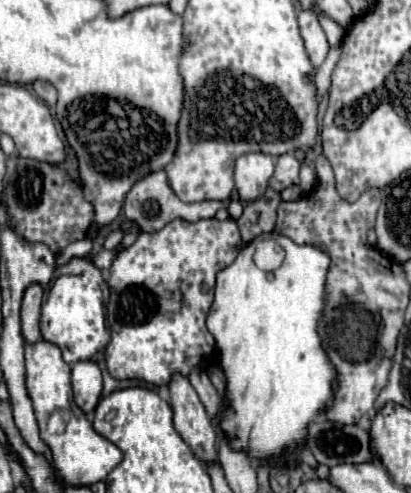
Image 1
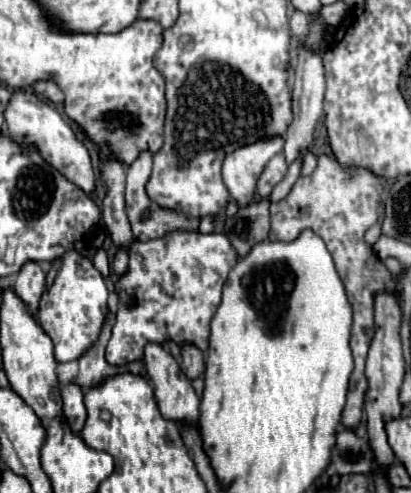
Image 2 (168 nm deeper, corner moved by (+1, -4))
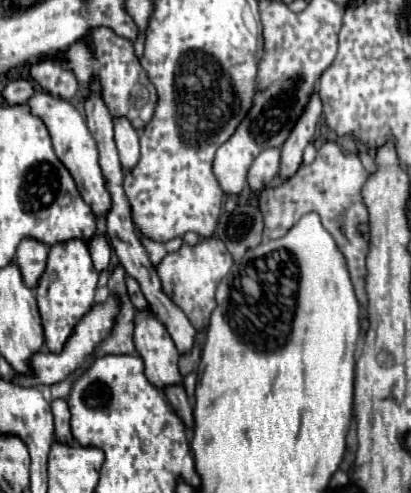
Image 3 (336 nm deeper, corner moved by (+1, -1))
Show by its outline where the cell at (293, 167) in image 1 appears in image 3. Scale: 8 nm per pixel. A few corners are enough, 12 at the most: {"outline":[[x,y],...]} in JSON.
{"outline":[[267,148],[255,158],[247,176],[259,192],[279,174],[279,148]]}

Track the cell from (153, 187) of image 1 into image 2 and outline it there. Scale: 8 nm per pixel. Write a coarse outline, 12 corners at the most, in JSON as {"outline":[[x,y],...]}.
{"outline":[[151,153],[127,167],[127,215],[137,241],[197,231],[199,219],[147,197]]}

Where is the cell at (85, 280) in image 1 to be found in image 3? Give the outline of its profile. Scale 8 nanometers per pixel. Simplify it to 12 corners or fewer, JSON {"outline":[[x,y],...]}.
{"outline":[[85,242],[51,246],[35,288],[45,344],[65,348],[95,306]]}

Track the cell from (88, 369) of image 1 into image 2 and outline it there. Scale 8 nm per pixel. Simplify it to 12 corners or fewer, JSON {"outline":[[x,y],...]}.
{"outline":[[63,385],[67,425],[81,433],[87,411],[79,385]]}

